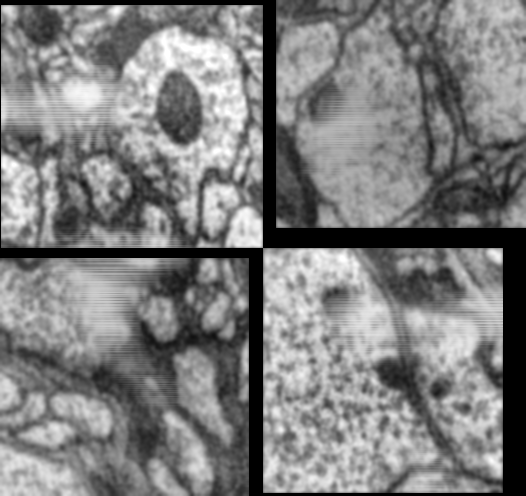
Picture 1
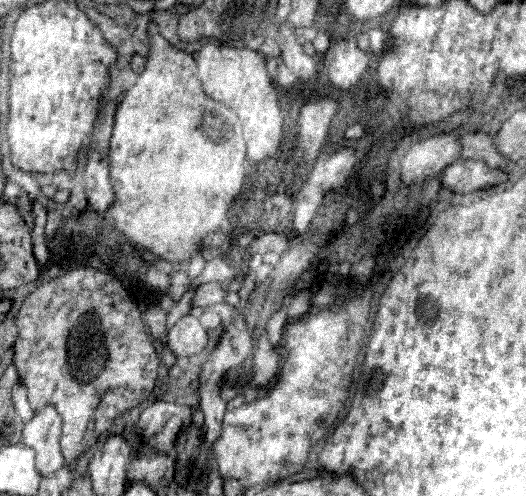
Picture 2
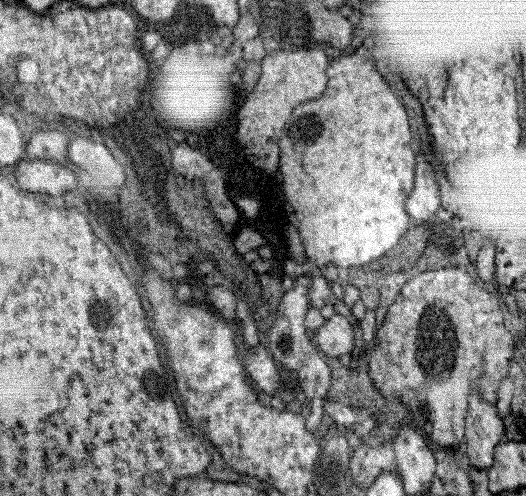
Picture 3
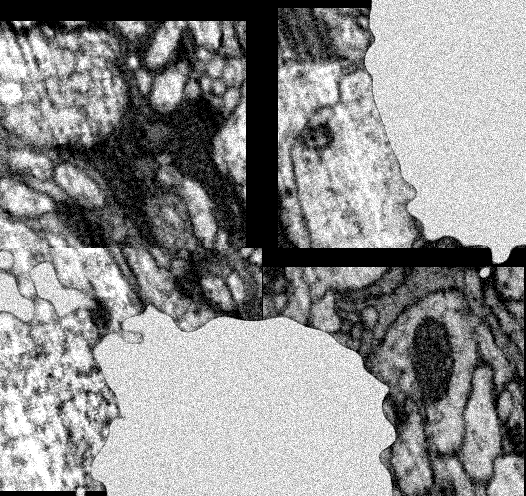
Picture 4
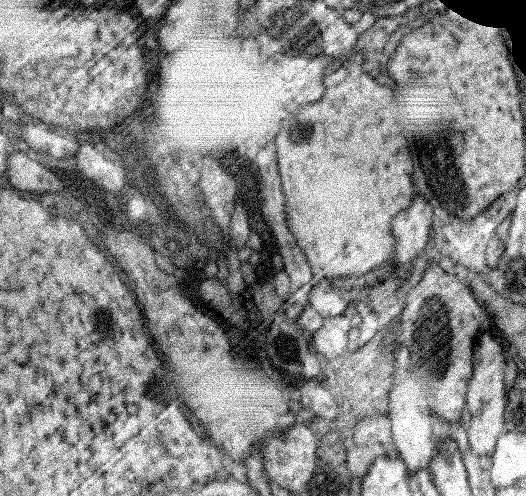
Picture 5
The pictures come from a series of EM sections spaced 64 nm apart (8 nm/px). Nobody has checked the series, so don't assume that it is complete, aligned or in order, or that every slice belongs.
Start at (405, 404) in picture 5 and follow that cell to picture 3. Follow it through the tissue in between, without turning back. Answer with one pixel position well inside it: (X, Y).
(416, 462)

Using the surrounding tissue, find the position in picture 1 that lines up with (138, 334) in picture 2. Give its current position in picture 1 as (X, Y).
(125, 90)

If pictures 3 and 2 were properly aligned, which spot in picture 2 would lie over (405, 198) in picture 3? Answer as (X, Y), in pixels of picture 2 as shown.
(120, 198)

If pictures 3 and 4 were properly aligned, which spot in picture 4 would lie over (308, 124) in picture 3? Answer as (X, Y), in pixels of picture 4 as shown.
(323, 131)

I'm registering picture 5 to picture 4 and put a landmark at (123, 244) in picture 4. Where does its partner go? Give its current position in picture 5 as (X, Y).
(141, 223)

